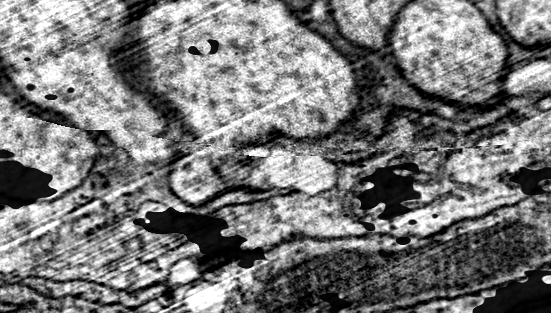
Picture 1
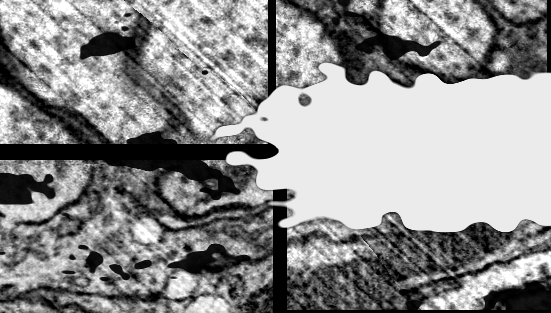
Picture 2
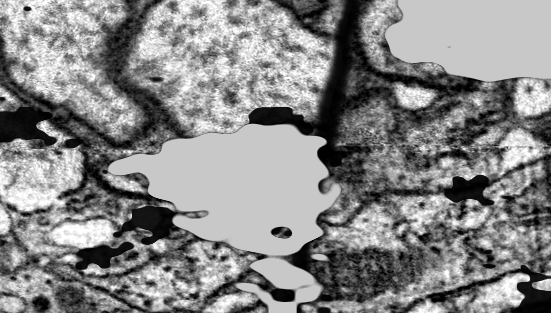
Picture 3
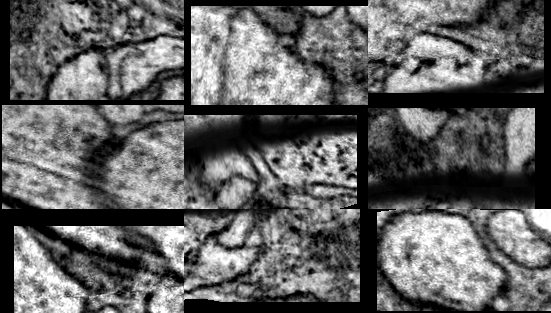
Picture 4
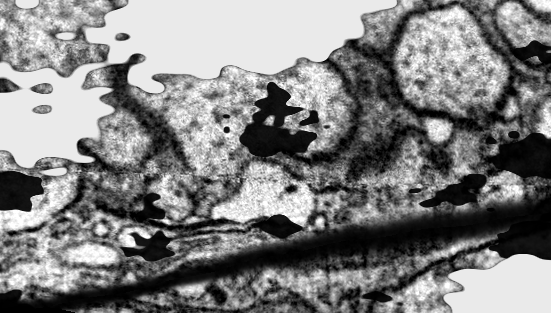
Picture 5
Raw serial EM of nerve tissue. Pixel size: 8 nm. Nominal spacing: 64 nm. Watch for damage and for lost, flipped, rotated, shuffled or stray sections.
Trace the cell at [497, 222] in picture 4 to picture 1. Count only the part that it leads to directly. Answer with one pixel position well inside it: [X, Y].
[535, 18]

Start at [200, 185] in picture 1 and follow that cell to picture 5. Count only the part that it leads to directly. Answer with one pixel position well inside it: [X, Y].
[170, 197]

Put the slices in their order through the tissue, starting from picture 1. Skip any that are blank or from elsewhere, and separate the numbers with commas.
1, 2, 5, 3, 4

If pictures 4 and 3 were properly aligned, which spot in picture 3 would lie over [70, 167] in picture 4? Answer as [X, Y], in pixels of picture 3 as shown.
[79, 52]

